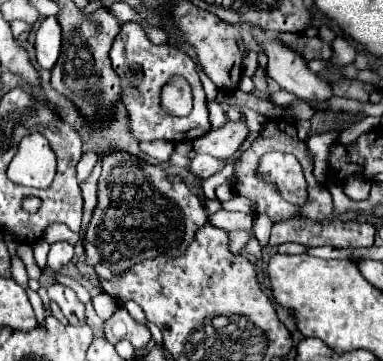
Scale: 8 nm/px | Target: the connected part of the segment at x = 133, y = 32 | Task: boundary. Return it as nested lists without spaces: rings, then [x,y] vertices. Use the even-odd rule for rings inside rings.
[[[126,22],[126,24],[122,24],[122,30],[114,38],[114,46],[110,50],[110,60],[112,60],[114,72],[120,78],[122,104],[128,110],[130,130],[132,130],[134,138],[138,138],[140,142],[142,140],[168,140],[168,142],[176,144],[176,142],[194,140],[194,138],[198,138],[210,130],[206,96],[204,96],[202,82],[198,78],[196,64],[182,48],[174,48],[168,44],[162,44],[162,46],[152,44],[140,24]],[[172,74],[182,74],[192,86],[194,110],[186,118],[166,116],[158,110],[158,94]]]

